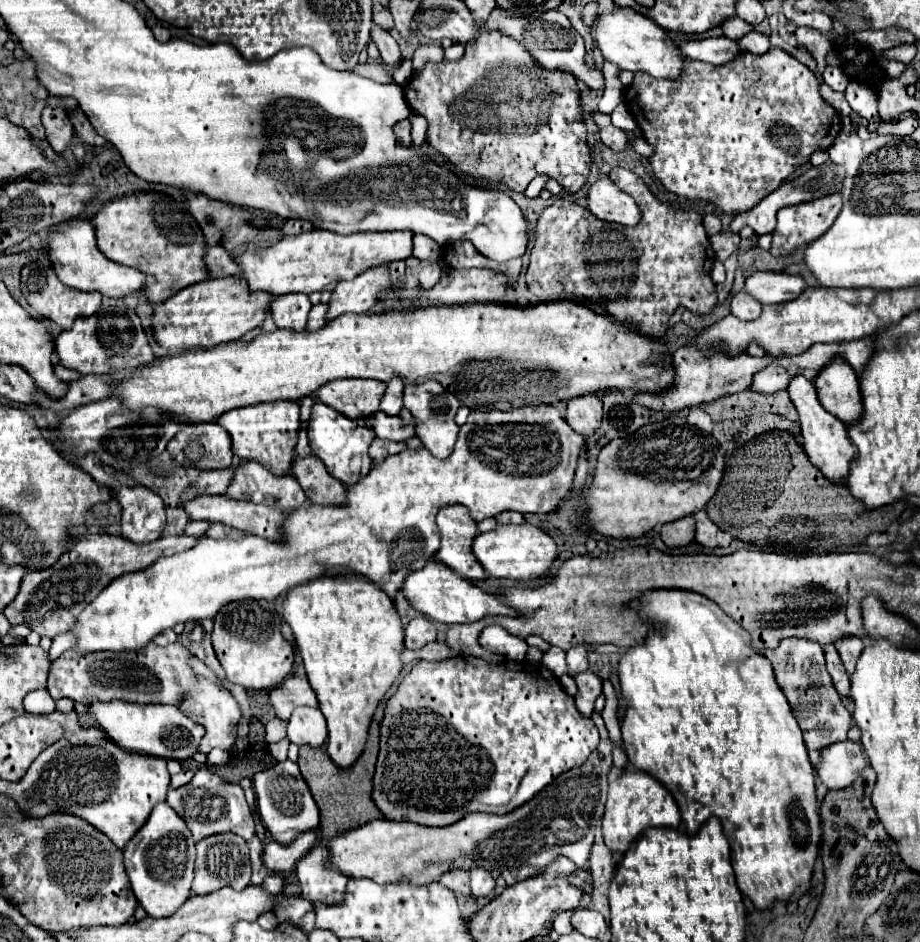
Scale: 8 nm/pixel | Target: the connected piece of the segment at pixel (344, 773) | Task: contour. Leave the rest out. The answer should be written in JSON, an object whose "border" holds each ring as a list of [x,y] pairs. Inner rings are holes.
{"border":[[[378,721],[370,723],[370,731],[368,731],[368,741],[366,741],[366,749],[364,753],[358,757],[358,763],[342,769],[338,767],[330,755],[324,751],[324,747],[314,749],[310,745],[304,745],[300,749],[300,759],[298,759],[298,767],[302,777],[306,779],[312,797],[320,809],[322,821],[320,821],[320,837],[322,839],[332,839],[338,833],[344,833],[356,825],[362,825],[366,821],[372,819],[382,819],[382,813],[378,811],[378,807],[374,805],[370,793],[372,793],[372,775],[374,775],[374,765],[376,765],[376,755],[378,755]]]}

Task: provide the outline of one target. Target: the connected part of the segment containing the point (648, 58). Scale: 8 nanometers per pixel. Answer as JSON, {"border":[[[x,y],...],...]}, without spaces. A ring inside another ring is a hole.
{"border":[[[614,5],[612,11],[598,15],[592,37],[602,57],[618,65],[620,69],[626,69],[632,73],[644,71],[656,79],[668,79],[668,77],[672,79],[672,77],[678,77],[678,73],[682,71],[682,55],[676,49],[676,43],[668,39],[664,29],[660,29],[658,25],[654,25],[654,21],[646,19],[634,9]]]}

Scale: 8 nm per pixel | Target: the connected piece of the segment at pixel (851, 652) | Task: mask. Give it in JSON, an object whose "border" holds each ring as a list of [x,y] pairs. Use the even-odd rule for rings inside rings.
{"border":[[[842,637],[834,645],[836,645],[836,651],[838,651],[846,671],[852,673],[854,665],[856,665],[856,657],[860,655],[860,651],[864,647],[864,641],[860,637]]]}

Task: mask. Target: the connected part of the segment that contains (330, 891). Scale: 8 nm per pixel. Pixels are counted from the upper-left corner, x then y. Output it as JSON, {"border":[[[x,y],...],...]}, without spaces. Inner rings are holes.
{"border":[[[320,841],[304,859],[296,865],[296,877],[300,881],[300,897],[322,905],[340,905],[346,895],[348,877],[326,869],[328,859],[326,841]]]}

